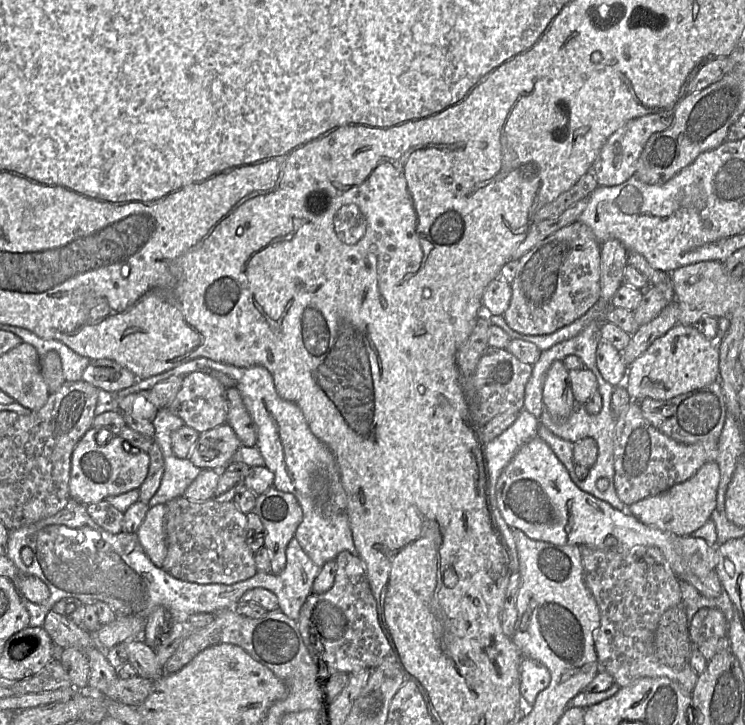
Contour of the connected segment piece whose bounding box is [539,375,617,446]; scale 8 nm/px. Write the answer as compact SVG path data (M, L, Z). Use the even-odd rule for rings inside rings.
M598 377L599 393L602 397L602 406L598 413L589 414L585 405L576 403L569 417L562 423L555 423L548 410L543 407L542 414L539 418L539 424L547 427L556 436L576 443L590 436L609 437L614 446L615 426L617 419L611 410L611 397L614 386Z

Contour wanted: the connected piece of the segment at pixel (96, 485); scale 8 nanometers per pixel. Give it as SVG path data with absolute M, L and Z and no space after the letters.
M95 427L89 429L75 446L71 457L69 495L71 499L84 505L101 502L109 496L139 489L149 469L148 452L126 451L128 442L119 436L114 436L106 445L99 446L96 442L96 435Z

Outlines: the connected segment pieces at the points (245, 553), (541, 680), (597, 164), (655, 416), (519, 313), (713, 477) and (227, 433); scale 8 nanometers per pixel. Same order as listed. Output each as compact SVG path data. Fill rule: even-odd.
M184 496L165 503L164 530L166 556L162 569L172 577L197 584L234 584L257 573L254 553L245 542L247 516L233 501L216 502L212 498L202 502L190 501Z
M523 656L520 663L520 692L523 701L523 706L526 708L531 707L537 695L544 690L550 682L550 672L549 670L541 663Z
M648 114L633 119L614 132L601 148L592 166L592 172L599 186L616 186L632 177L640 155L654 133L666 130L673 122L673 114Z
M717 380L702 388L667 400L644 398L639 401L643 417L656 429L683 444L718 441L726 419L727 407L721 383Z
M579 220L561 228L560 230L554 232L553 234L539 242L522 258L520 258L518 262L518 272L516 273L513 282L510 283L512 293L509 307L503 314L508 326L516 332L526 335L551 334L582 317L600 298L601 251L599 241L597 240L593 231Z
M716 461L705 463L688 480L668 490L639 500L628 506L628 513L642 523L679 536L689 536L702 527L710 518L716 506L720 469Z
M225 423L201 432L187 459L200 469L222 471L241 446L234 430Z

